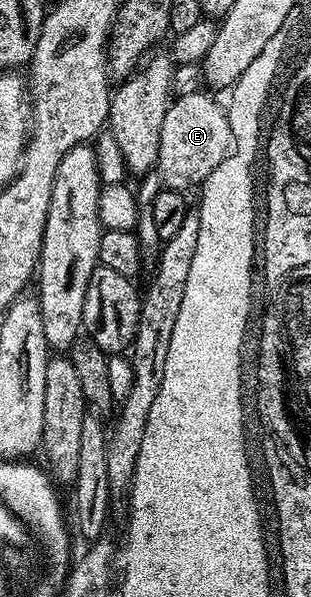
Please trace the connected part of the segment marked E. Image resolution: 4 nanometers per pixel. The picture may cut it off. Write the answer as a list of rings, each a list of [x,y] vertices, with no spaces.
[[[207,91],[175,97],[165,111],[165,123],[161,123],[161,147],[157,172],[169,189],[188,191],[202,186],[217,171],[233,148],[233,138],[227,110],[211,98]]]

